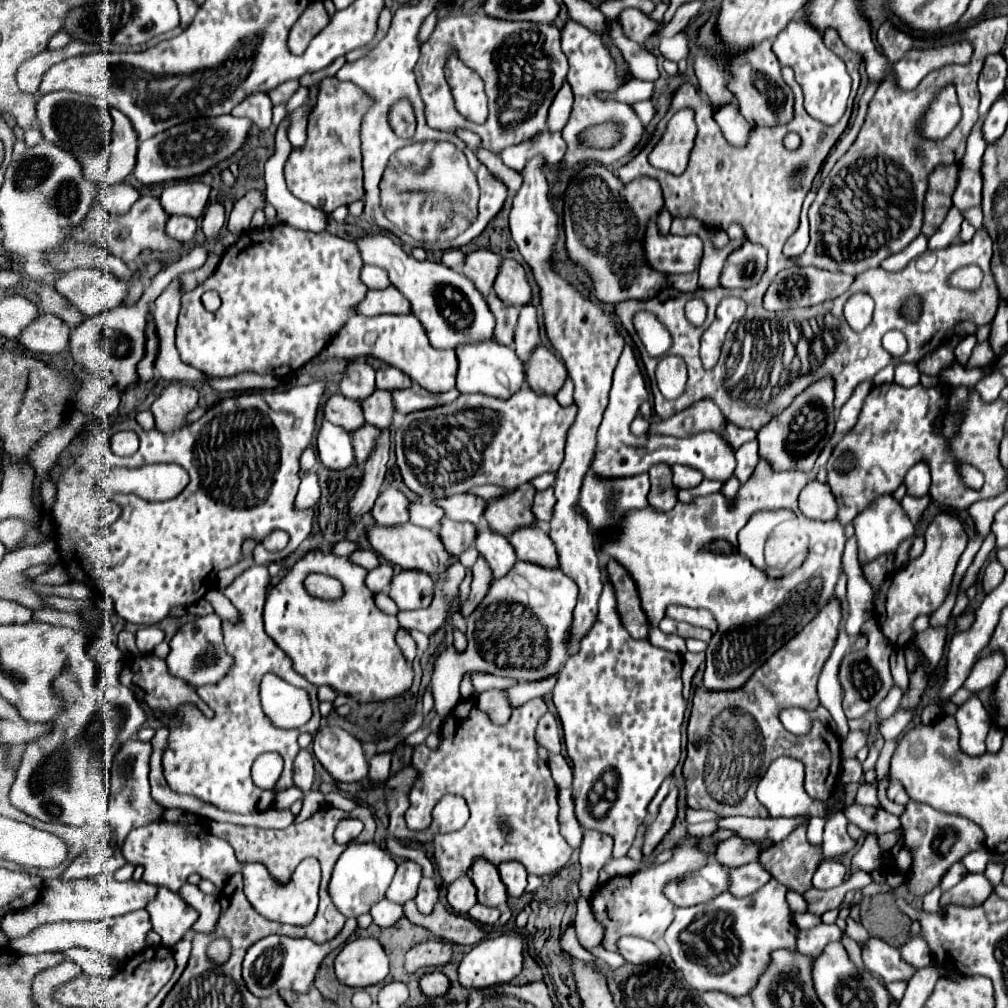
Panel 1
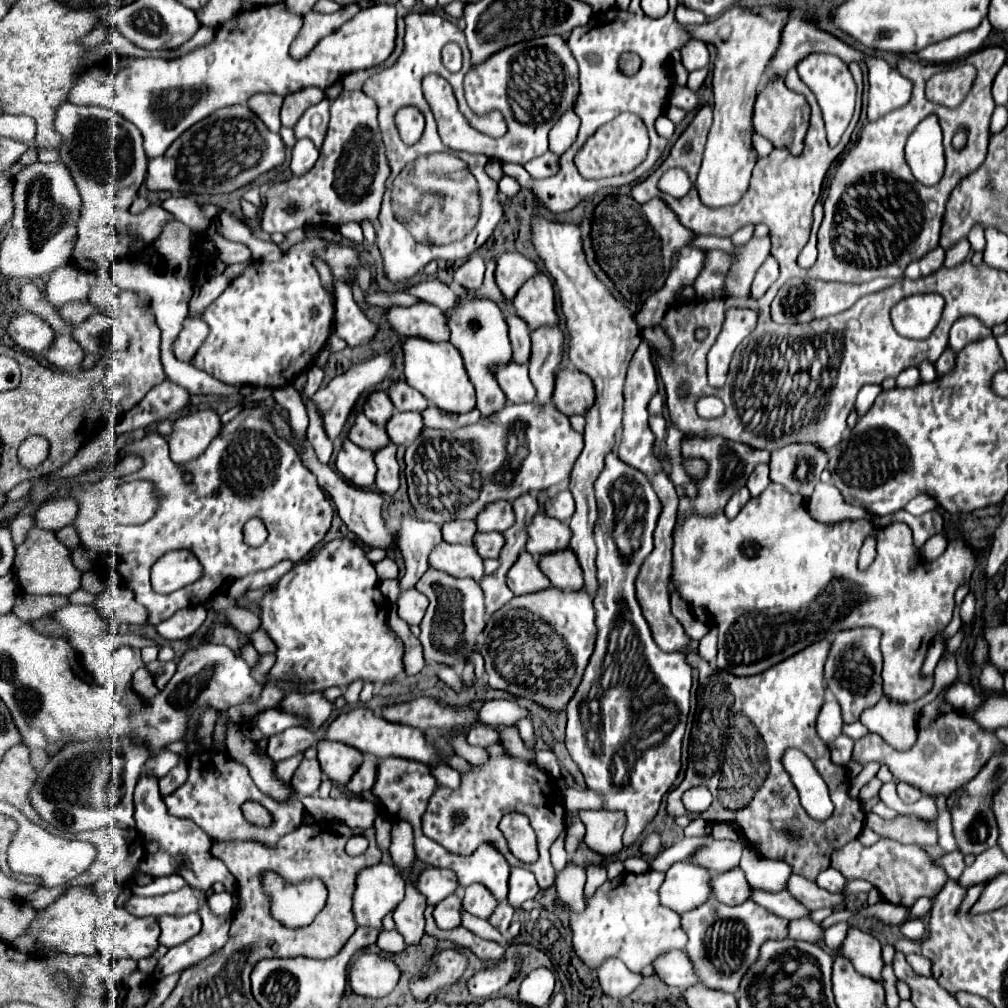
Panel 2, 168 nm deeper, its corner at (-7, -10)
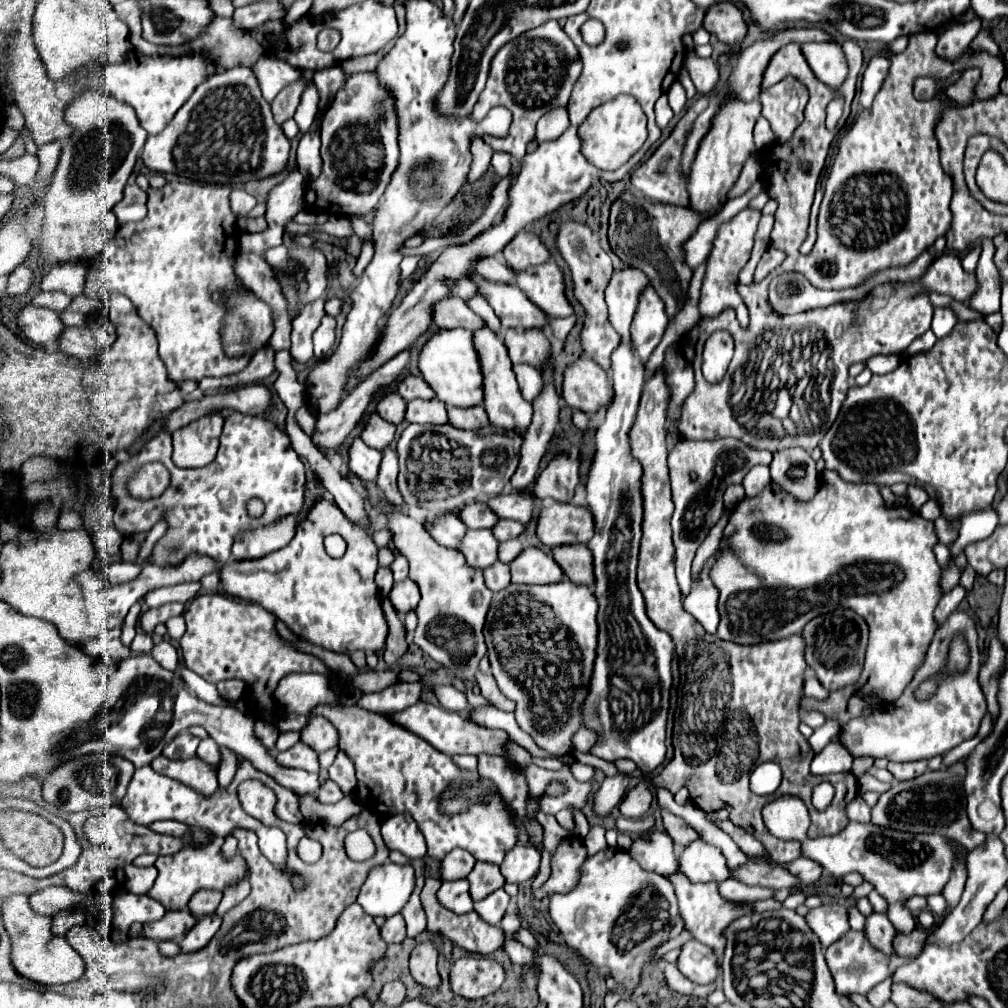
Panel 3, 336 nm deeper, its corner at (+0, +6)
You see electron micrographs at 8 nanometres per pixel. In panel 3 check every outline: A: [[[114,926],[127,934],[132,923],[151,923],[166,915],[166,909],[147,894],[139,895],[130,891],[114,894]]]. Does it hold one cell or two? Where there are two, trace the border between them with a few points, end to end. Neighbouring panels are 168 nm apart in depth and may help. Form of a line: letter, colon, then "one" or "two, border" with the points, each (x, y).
A: one

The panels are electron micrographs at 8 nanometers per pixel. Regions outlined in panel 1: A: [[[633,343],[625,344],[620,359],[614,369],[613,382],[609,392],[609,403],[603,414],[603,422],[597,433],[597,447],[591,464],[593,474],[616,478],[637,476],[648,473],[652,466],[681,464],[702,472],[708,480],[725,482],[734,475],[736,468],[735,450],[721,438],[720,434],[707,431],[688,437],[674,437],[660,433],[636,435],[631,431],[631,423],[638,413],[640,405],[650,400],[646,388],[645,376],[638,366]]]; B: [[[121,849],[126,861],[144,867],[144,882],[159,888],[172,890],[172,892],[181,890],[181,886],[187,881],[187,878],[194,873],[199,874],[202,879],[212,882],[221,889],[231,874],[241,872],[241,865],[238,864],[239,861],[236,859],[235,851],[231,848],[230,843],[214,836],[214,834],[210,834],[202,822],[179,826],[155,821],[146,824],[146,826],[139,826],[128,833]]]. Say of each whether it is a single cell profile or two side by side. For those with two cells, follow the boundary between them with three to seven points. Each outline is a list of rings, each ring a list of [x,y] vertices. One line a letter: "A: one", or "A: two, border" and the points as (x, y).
A: one
B: one

